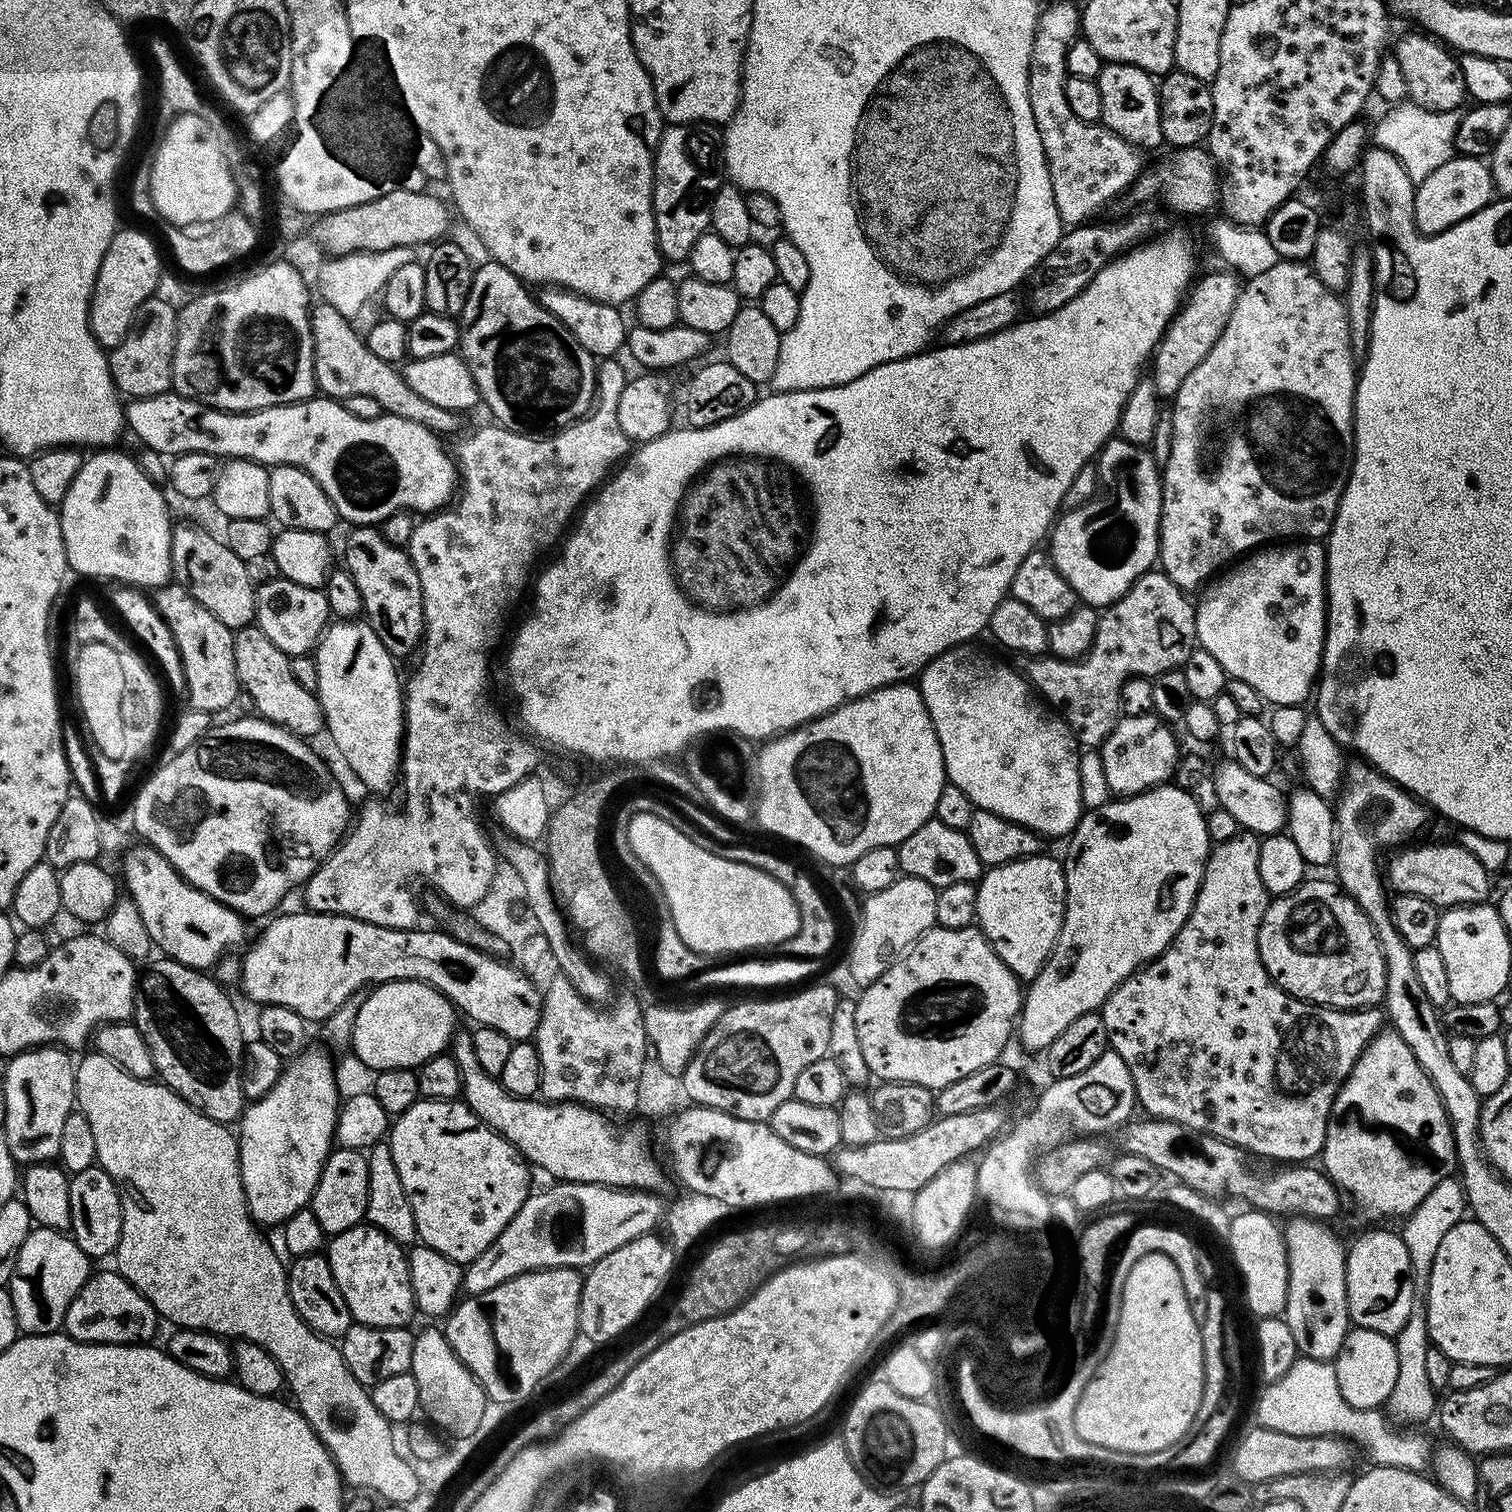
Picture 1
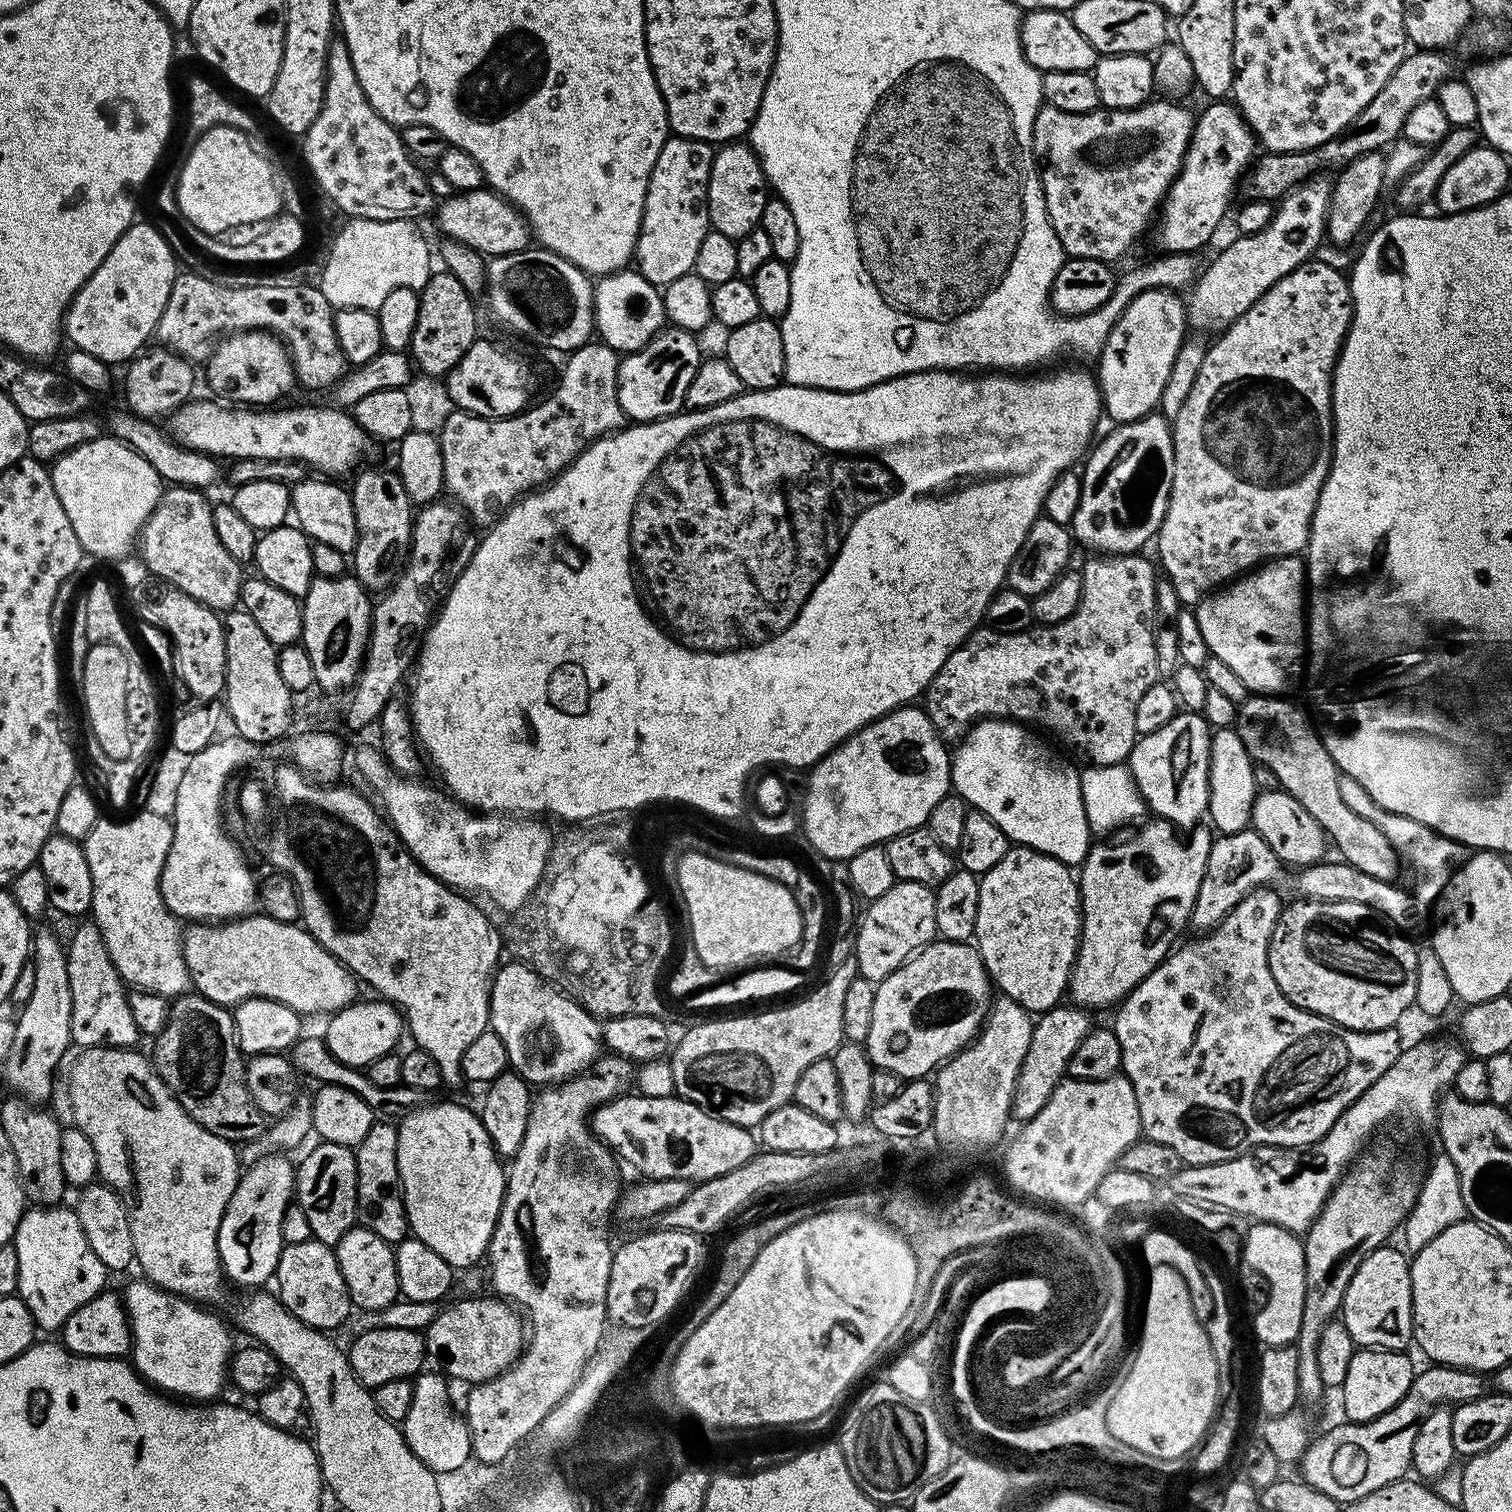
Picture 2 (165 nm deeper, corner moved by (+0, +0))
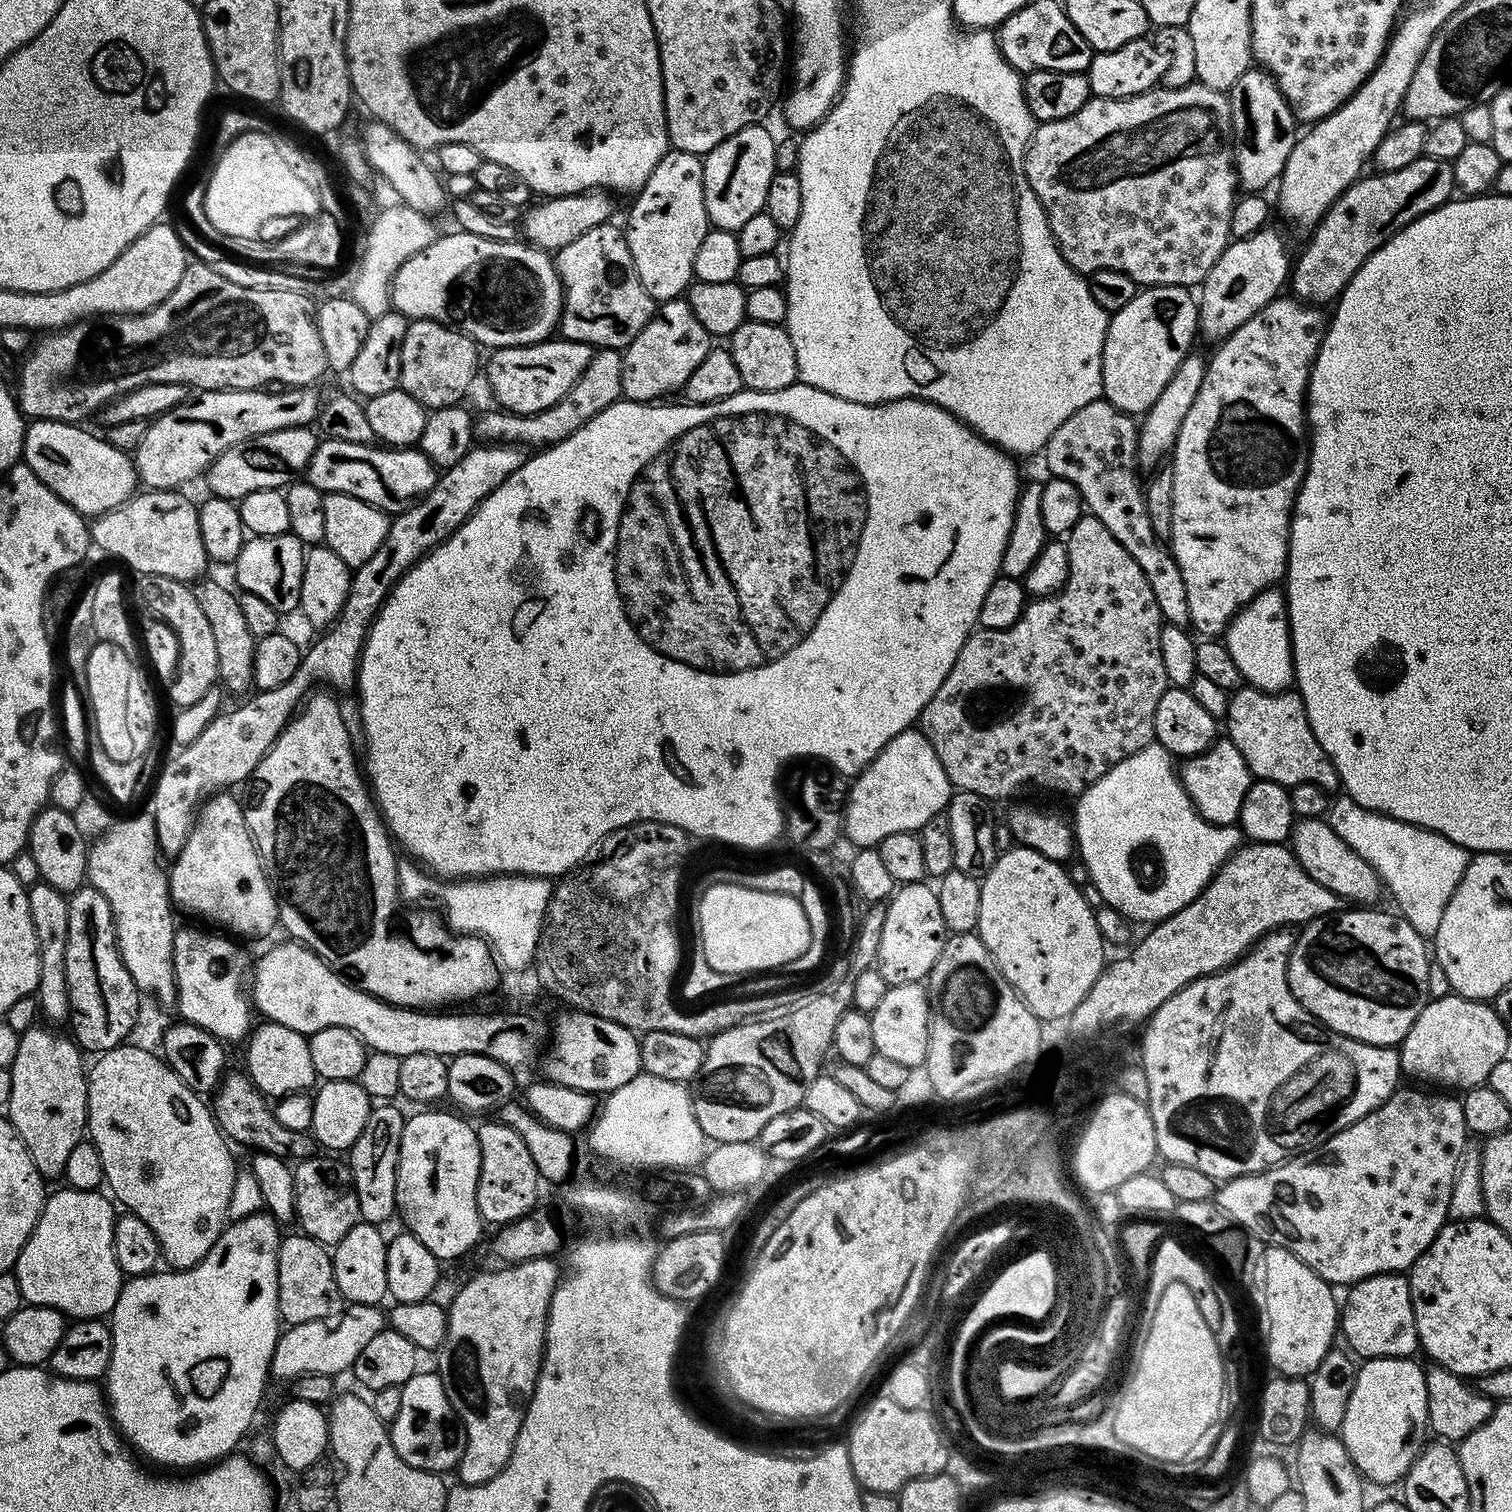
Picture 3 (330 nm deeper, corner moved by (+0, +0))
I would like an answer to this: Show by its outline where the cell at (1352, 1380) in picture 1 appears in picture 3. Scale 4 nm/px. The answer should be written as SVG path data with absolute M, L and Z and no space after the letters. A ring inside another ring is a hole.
M1382 1358L1381 1360L1365 1359L1359 1365L1354 1394L1350 1394L1350 1402L1346 1406L1346 1418L1342 1422L1338 1433L1344 1441L1350 1458L1356 1463L1356 1469L1365 1481L1373 1480L1376 1484L1396 1484L1403 1481L1413 1462L1420 1456L1429 1435L1428 1403L1426 1402L1426 1382L1424 1368L1416 1365L1412 1358L1395 1360Z

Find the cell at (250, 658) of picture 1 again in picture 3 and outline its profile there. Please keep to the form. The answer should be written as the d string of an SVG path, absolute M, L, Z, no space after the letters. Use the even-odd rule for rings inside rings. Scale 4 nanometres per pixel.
M201 578L195 581L192 593L194 598L198 598L198 606L202 606L206 619L210 621L210 631L214 634L214 643L218 649L219 683L229 693L244 691L247 693L253 687L254 650L257 637L250 634L250 625L242 615L239 595L231 587L228 589L226 585L208 579Z

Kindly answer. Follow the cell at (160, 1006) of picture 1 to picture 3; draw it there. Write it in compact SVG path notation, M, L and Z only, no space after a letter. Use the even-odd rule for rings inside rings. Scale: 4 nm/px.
M229 1071L221 1079L214 1092L216 1124L229 1141L237 1140L238 1143L245 1144L246 1147L252 1148L251 1150L256 1152L282 1156L292 1162L308 1160L317 1155L318 1145L308 1132L286 1130L286 1126L282 1126L282 1122L278 1122L269 1097L263 1096L252 1085L252 1079L243 1071L231 1072Z

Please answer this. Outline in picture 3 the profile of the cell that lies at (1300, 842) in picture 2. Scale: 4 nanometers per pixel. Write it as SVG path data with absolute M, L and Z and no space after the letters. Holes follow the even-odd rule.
M1297 819L1292 825L1290 847L1302 870L1306 870L1306 874L1310 874L1314 882L1338 894L1341 901L1353 900L1351 903L1356 906L1372 906L1377 903L1375 900L1379 898L1380 892L1382 893L1380 877L1370 866L1370 862L1366 862L1366 858L1354 854L1354 850L1350 850L1346 842L1342 842L1335 827L1327 819Z

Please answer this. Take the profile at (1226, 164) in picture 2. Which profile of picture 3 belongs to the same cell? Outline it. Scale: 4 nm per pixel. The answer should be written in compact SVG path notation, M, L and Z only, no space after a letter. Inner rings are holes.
M1259 66L1249 67L1238 82L1230 90L1228 101L1232 107L1234 117L1234 159L1236 161L1236 178L1241 189L1249 193L1256 194L1267 187L1279 181L1280 176L1284 173L1286 158L1290 158L1290 150L1294 150L1298 139L1298 121L1296 115L1290 110L1286 98L1282 94L1280 87L1276 85L1276 80L1269 72L1264 71Z

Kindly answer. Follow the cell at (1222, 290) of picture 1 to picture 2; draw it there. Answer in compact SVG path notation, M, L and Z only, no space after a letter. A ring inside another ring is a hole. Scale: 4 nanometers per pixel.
M1313 178L1308 183L1297 186L1293 192L1289 192L1275 205L1272 220L1264 229L1241 236L1226 250L1217 252L1211 257L1213 260L1209 262L1208 269L1204 273L1201 271L1195 277L1190 288L1192 297L1187 297L1186 300L1186 324L1189 329L1197 328L1195 330L1197 333L1207 334L1208 331L1215 333L1217 330L1227 328L1239 316L1246 314L1246 310L1250 310L1250 306L1254 306L1254 302L1258 302L1258 298L1262 298L1262 294L1266 294L1266 290L1270 290L1274 282L1286 278L1290 270L1302 266L1317 255L1316 247L1322 242L1325 243L1326 240L1326 221L1333 186L1331 179L1320 179L1324 178Z

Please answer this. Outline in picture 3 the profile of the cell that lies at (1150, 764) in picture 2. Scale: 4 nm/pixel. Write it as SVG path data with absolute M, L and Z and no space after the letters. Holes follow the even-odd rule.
M1227 738L1217 739L1212 747L1200 756L1190 756L1183 761L1184 769L1179 769L1180 783L1188 791L1192 805L1202 818L1212 824L1232 826L1239 821L1243 800L1250 790L1254 777L1246 766L1246 758L1238 751L1238 746Z

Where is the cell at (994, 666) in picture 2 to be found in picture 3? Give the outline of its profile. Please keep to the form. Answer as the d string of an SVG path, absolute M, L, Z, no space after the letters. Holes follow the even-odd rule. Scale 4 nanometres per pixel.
M1081 516L1068 531L1066 543L1070 566L1064 589L1055 596L1042 596L1025 603L1024 612L1014 626L1002 630L980 628L973 631L958 658L954 658L954 666L950 666L946 682L938 686L938 694L934 694L934 698L930 698L922 710L918 721L919 731L924 733L930 746L934 746L934 754L938 754L938 762L942 762L942 770L946 770L946 778L953 789L973 792L989 802L1008 800L1023 788L1041 788L1044 792L1061 792L1064 796L1076 798L1087 790L1089 784L1098 782L1098 778L1102 778L1102 774L1109 772L1115 764L1138 754L1138 750L1155 741L1154 710L1158 710L1158 702L1170 685L1166 678L1166 666L1162 666L1162 617L1154 590L1150 590L1150 582L1146 582L1146 574L1142 574L1142 566L1138 566L1138 562L1134 562L1134 558L1122 550L1122 542L1118 542L1118 538L1114 538L1114 534L1110 534L1110 530L1106 530L1096 516Z

